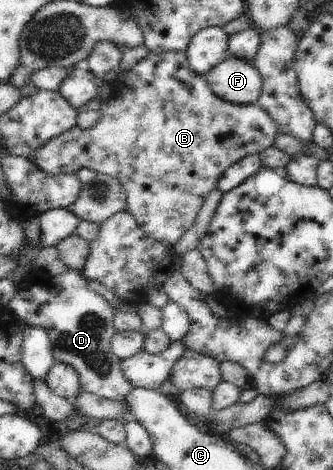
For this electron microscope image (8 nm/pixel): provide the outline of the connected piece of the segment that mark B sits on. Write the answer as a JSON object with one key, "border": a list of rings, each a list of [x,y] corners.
{"border":[[[149,52],[132,69],[117,74],[111,84],[113,85],[112,94],[101,109],[102,114],[99,121],[93,127],[81,129],[75,125],[66,132],[61,133],[61,135],[47,140],[44,146],[32,153],[32,156],[24,158],[35,164],[41,171],[51,175],[75,174],[77,170],[87,168],[95,170],[98,174],[116,177],[127,192],[126,210],[133,215],[135,221],[145,233],[153,236],[155,240],[167,247],[174,246],[193,225],[205,198],[216,187],[217,180],[225,173],[225,170],[244,157],[260,154],[264,149],[272,145],[275,136],[280,133],[275,119],[266,110],[257,107],[255,104],[239,105],[224,102],[220,97],[217,97],[211,87],[209,87],[209,82],[205,79],[205,76],[195,73],[189,67],[186,52],[161,52],[159,54]]]}

